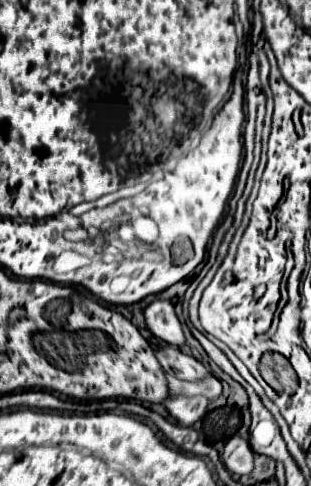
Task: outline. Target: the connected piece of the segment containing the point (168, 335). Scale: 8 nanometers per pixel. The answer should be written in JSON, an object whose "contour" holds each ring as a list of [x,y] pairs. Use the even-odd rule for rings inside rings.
{"contour":[[[153,300],[145,310],[145,326],[147,330],[161,338],[163,342],[181,348],[185,344],[185,336],[181,330],[181,322],[173,310],[173,304],[167,300]]]}

